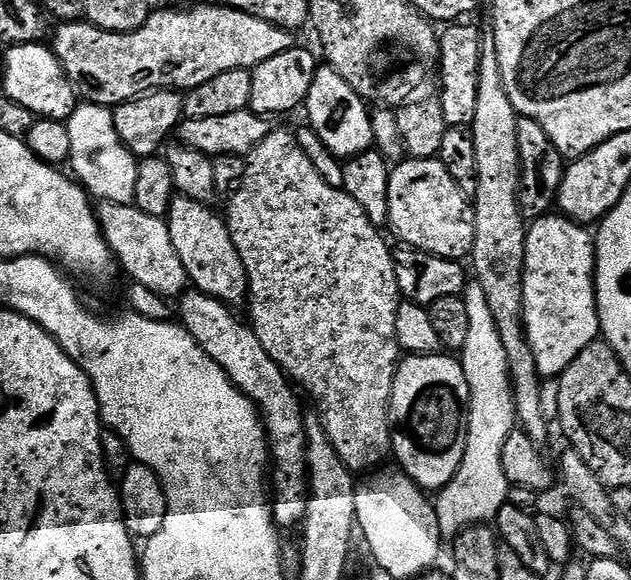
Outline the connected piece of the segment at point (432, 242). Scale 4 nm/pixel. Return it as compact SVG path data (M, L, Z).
M439 157L409 158L397 161L390 170L390 212L387 229L405 247L439 258L464 260L474 248L476 211L469 195L454 184Z

